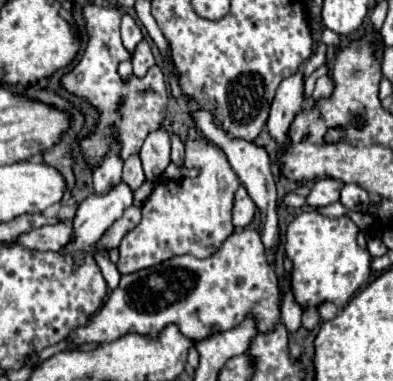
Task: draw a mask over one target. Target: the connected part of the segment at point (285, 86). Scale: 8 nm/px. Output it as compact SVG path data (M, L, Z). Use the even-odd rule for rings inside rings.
M298 70L294 76L282 80L274 96L274 102L270 106L268 132L272 134L272 138L278 140L278 144L288 144L286 134L290 122L302 106L304 106L304 74L302 70Z

